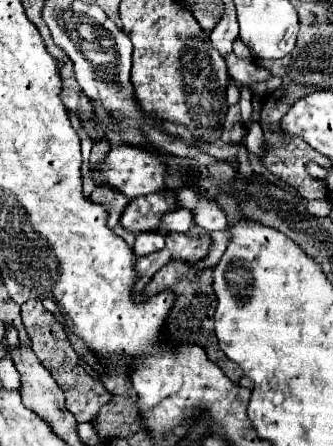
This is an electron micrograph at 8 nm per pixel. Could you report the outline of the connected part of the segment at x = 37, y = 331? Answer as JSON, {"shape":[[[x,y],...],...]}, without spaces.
{"shape":[[[31,299],[31,301],[23,303],[23,305],[21,305],[21,317],[23,317],[25,329],[27,329],[27,333],[29,333],[33,353],[37,355],[37,359],[41,361],[41,365],[53,375],[53,379],[57,381],[57,385],[63,389],[69,411],[77,417],[79,423],[85,423],[85,421],[93,419],[93,415],[97,415],[97,411],[111,399],[111,393],[103,387],[103,383],[95,381],[95,379],[81,367],[79,355],[77,355],[75,349],[71,347],[71,341],[67,339],[67,333],[65,333],[63,325],[55,319],[53,313],[49,313],[49,311],[41,305],[39,299]]]}

